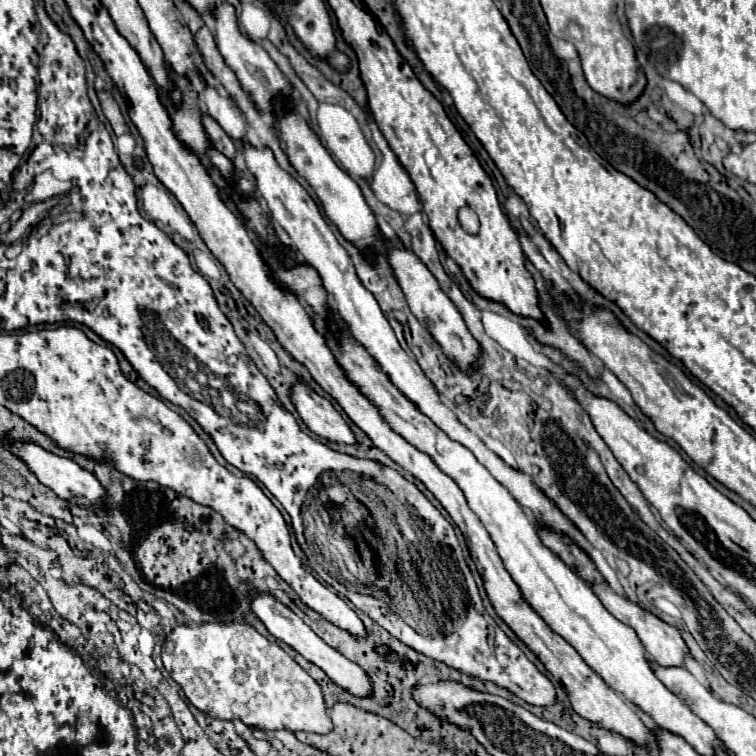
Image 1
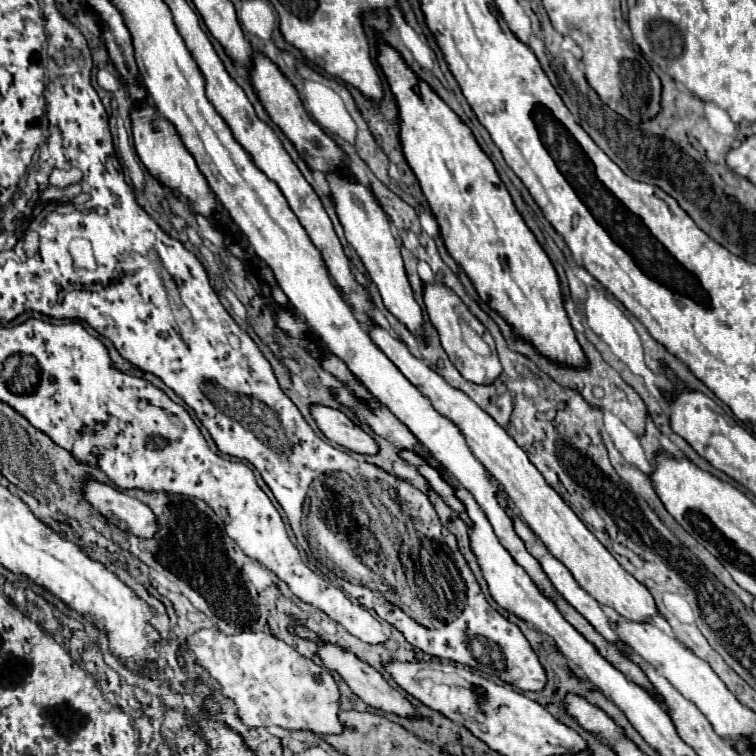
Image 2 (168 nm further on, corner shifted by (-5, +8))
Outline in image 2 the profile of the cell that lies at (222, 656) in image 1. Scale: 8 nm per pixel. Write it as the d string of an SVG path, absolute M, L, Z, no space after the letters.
M217 628L199 630L187 640L187 648L195 652L197 662L211 672L213 678L221 684L225 696L233 698L241 720L251 726L279 726L283 730L309 730L315 734L341 734L343 726L337 718L339 714L339 688L331 672L325 666L317 666L313 660L301 656L293 646L275 638L273 634L255 634L243 632L237 636L225 636Z

